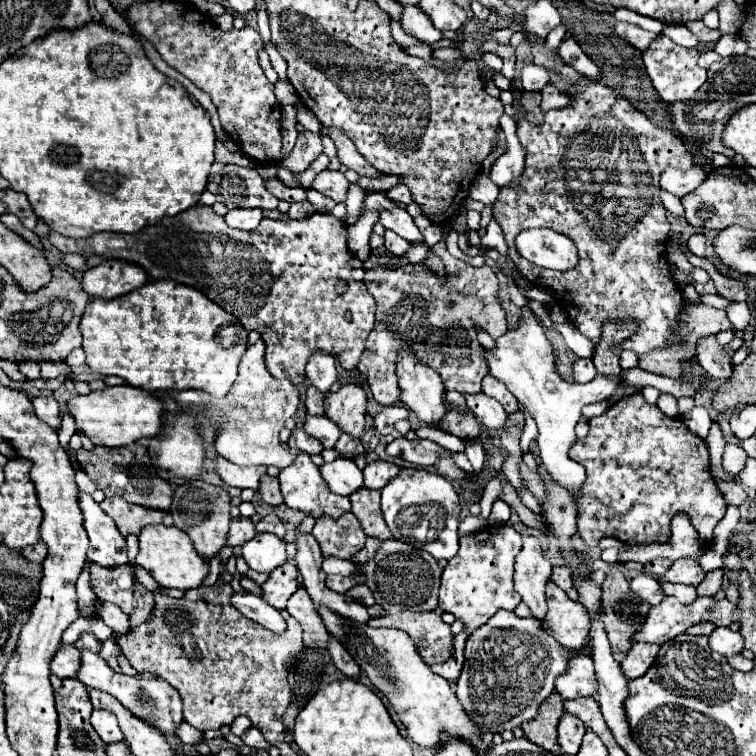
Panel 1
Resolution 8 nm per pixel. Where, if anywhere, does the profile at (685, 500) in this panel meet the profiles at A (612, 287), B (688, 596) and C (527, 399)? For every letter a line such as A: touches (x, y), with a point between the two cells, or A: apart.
A: apart
B: apart
C: touches (580, 464)

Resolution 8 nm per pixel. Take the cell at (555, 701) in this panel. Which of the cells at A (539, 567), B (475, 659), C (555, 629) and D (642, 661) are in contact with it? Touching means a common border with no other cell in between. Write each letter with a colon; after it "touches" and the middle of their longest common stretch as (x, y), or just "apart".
A: apart
B: touches (538, 709)
C: apart
D: apart

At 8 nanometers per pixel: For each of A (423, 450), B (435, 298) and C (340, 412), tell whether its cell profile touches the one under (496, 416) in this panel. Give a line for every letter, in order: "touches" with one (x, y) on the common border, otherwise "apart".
A: apart
B: touches (473, 394)
C: apart

